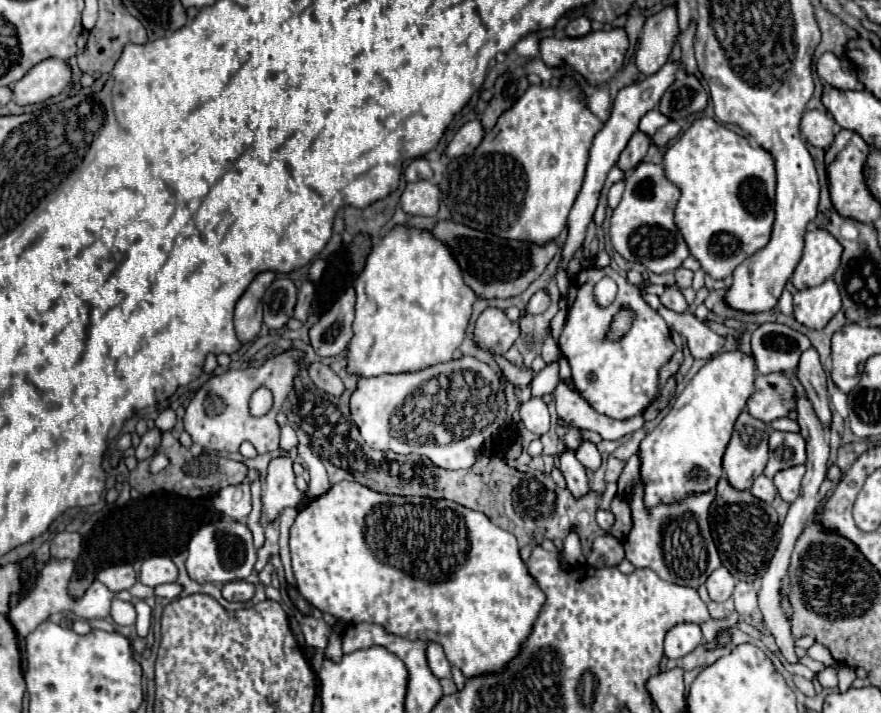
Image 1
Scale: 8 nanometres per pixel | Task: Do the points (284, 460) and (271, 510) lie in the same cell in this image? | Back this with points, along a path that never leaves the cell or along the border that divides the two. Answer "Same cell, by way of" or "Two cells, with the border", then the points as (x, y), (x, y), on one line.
Same cell, by way of (271, 499)

